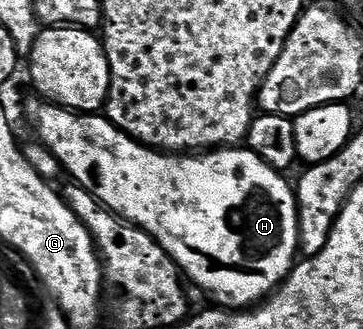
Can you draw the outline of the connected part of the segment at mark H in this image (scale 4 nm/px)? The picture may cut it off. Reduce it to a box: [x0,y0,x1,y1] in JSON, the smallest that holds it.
[26,97,299,309]

